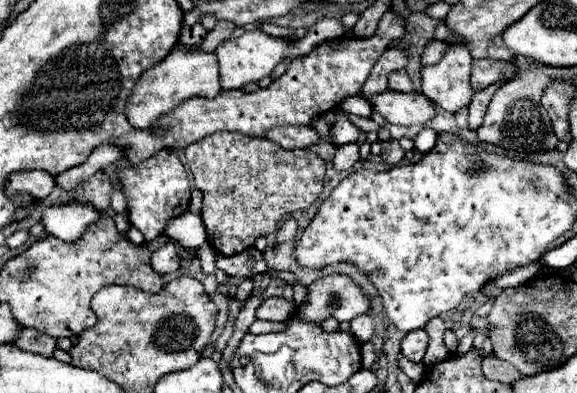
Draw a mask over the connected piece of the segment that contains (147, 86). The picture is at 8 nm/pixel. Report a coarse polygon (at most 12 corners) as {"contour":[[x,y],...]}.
{"contour":[[177,44],[137,80],[125,114],[135,128],[193,96],[219,94],[213,52]]}

